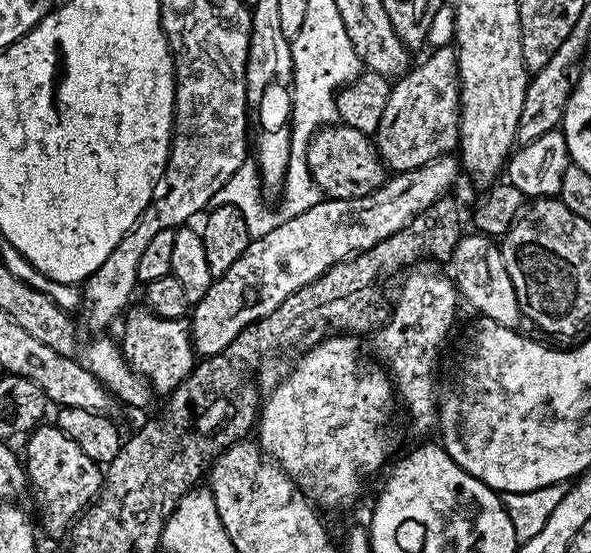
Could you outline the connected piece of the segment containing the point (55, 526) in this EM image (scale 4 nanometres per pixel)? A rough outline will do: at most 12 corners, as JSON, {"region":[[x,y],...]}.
{"region":[[55,423],[27,433],[22,463],[44,528],[65,535],[105,473]]}

